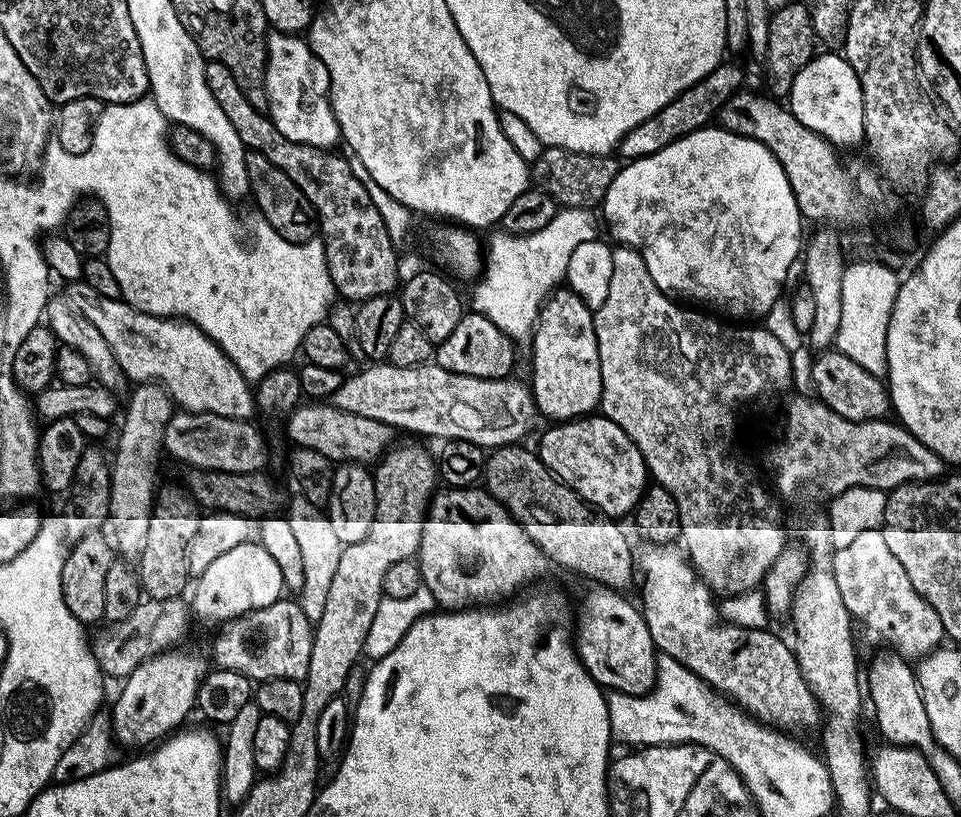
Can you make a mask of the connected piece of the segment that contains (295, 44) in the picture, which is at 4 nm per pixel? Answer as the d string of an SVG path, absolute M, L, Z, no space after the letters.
M269 31L268 57L264 71L264 86L268 106L266 115L282 138L292 143L302 143L325 150L332 150L341 143L338 118L332 109L332 101L316 85L312 77L314 57L303 35L290 32Z

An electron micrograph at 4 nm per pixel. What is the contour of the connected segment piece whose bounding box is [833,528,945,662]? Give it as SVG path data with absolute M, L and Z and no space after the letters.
M880 528L862 530L850 546L835 549L833 556L834 580L846 610L857 625L864 627L867 638L876 644L887 646L893 653L909 662L921 658L941 647L945 639L942 618L914 590L906 569L886 546L886 538Z

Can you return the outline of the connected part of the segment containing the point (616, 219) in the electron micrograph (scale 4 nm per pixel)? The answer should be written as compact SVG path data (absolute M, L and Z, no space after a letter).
M719 126L699 128L678 138L678 142L670 142L670 146L666 146L666 150L658 150L658 154L627 161L614 178L614 182L610 182L610 190L606 190L604 195L602 211L604 211L603 223L608 223L608 228L612 231L613 238L611 237L611 239L617 245L632 248L635 252L640 253L646 262L646 270L650 270L650 278L654 278L654 286L658 286L658 290L662 290L673 298L685 296L688 300L697 300L700 304L721 308L722 311L729 312L732 316L766 315L775 306L776 299L779 298L780 291L783 290L784 283L788 280L788 271L791 270L795 260L797 263L802 252L802 238L800 242L802 217L798 210L794 190L786 178L786 170L782 170L778 158L774 158L774 154L770 154L770 150L766 150L766 146L762 142L742 138Z

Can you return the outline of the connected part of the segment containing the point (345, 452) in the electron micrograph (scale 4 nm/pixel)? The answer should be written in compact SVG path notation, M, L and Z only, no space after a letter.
M332 402L301 403L287 413L286 420L288 436L296 448L318 450L318 454L333 462L351 462L368 466L379 461L393 443L394 432L387 424L374 418L362 418L353 412L344 412Z

